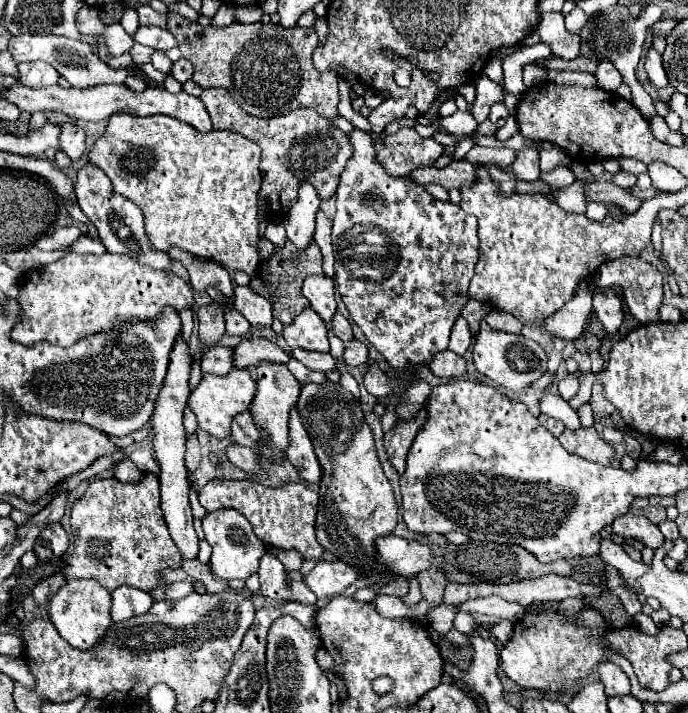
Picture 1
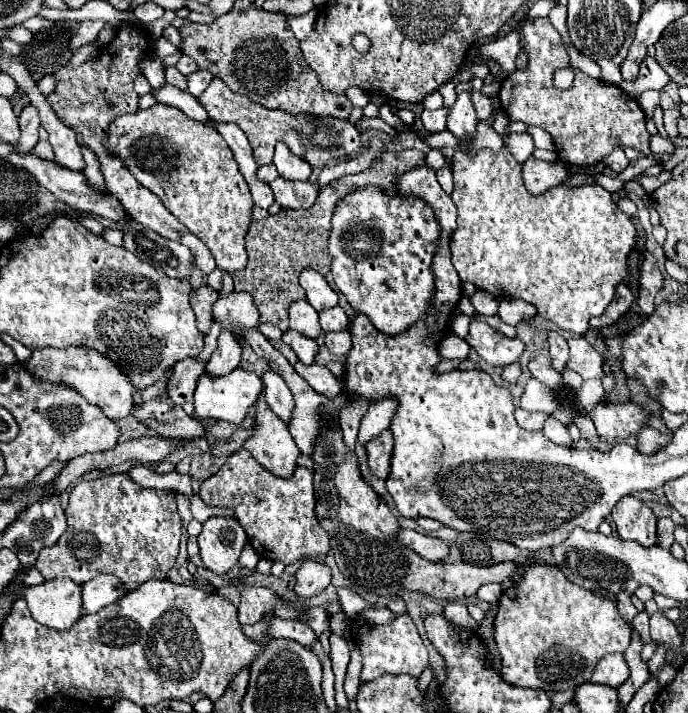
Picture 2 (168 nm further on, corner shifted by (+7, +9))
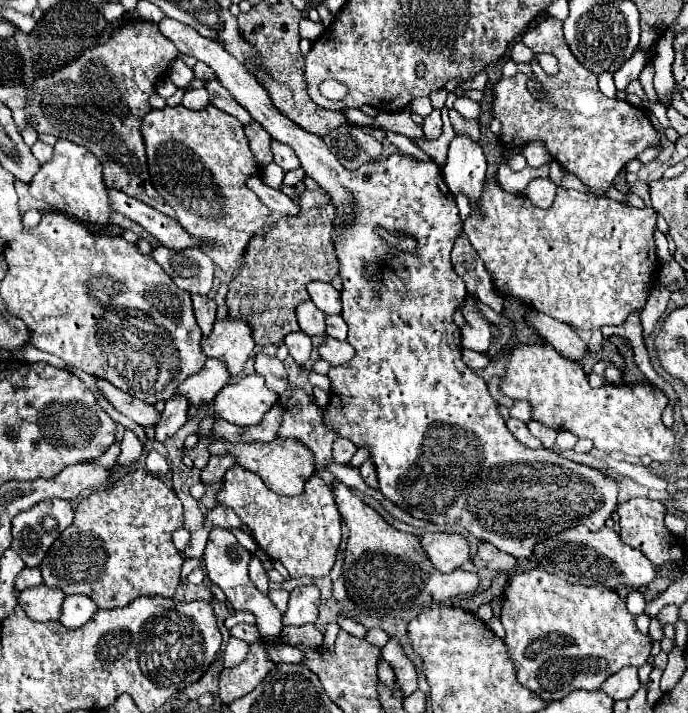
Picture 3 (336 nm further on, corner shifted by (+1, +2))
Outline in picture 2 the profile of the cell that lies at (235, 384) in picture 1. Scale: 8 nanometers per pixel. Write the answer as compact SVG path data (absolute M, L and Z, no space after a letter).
M242 367L230 371L228 375L222 375L222 377L210 377L210 375L202 375L198 379L198 387L194 391L194 415L200 419L200 421L230 421L230 423L236 423L240 425L244 421L244 417L248 415L248 411L252 409L252 405L256 403L260 391L262 391L262 379L252 373L252 371L246 371Z

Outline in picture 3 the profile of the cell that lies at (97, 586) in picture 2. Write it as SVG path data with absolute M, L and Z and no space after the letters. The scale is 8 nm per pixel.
M66 596L58 622L66 628L80 628L94 616L96 610L96 604L88 596Z

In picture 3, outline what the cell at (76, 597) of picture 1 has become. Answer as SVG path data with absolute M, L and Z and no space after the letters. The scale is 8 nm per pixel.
M44 584L36 588L26 588L18 594L20 608L24 608L28 618L36 622L58 620L62 600L64 600L64 592L60 592L60 588L48 588Z

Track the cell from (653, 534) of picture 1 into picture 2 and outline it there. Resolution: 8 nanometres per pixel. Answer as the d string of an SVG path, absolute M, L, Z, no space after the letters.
M632 495L620 499L610 515L622 539L632 539L644 547L656 543L656 515L640 499Z

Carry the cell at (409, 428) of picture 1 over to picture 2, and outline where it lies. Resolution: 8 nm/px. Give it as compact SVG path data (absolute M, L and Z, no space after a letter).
M390 429L382 431L378 437L370 439L366 445L368 451L368 465L372 473L380 479L386 479L390 473L390 453L394 449L394 439Z

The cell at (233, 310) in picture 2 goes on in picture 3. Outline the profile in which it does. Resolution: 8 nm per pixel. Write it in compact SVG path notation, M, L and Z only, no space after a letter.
M218 320L214 322L212 334L202 338L200 346L208 358L224 360L228 374L238 378L254 350L252 330L248 324L238 320Z

